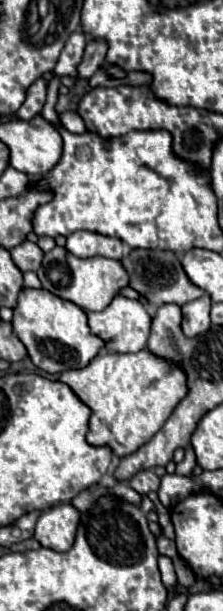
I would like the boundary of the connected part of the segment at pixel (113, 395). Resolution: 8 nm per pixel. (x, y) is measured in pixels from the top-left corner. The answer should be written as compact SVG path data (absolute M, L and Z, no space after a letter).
M147 349L125 355L99 351L87 367L63 371L59 379L93 411L89 421L89 443L109 445L117 457L135 453L145 445L189 391L181 363L157 357Z

